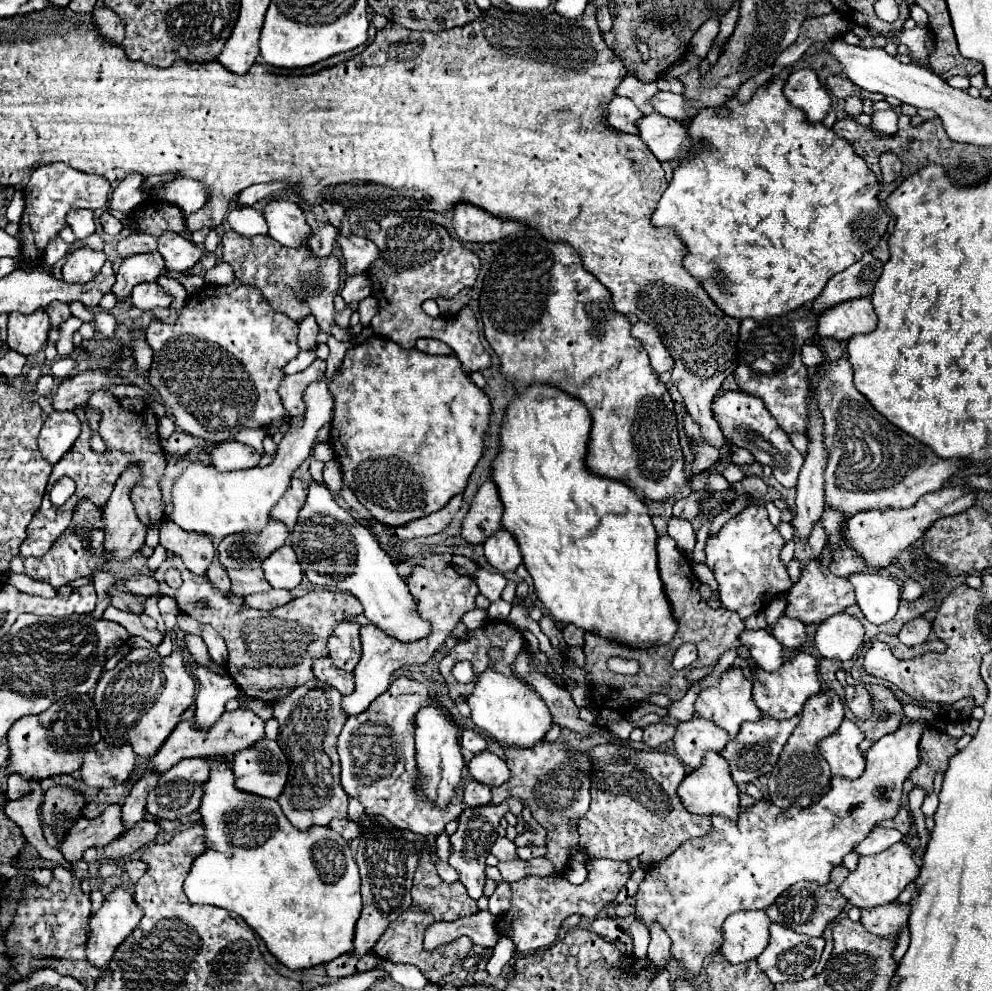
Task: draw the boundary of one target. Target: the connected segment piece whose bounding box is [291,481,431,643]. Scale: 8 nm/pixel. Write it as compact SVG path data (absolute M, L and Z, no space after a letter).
M317 481L311 483L307 501L297 519L299 521L291 531L291 547L297 553L303 573L313 585L335 587L355 595L365 609L365 617L385 635L397 641L413 643L425 639L431 633L431 623L419 617L415 599L411 597L407 583L399 577L395 563L379 547L371 531L363 527L347 509L335 503L327 487L319 485Z

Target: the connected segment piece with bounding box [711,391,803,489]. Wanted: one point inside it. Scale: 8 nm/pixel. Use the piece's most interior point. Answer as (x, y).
(743, 418)

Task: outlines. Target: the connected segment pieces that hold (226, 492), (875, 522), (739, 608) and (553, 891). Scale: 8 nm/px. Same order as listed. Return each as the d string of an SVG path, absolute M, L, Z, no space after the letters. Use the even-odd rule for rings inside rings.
M327 377L311 383L305 393L305 415L291 423L287 429L279 453L269 467L253 467L241 471L219 473L213 465L203 459L187 459L187 457L167 457L167 467L163 477L159 479L161 499L165 503L165 515L171 517L183 531L205 533L209 537L227 537L241 531L263 529L269 519L269 511L279 501L279 497L289 487L289 479L293 471L309 457L311 445L317 439L317 433L323 425L333 419L333 395L327 387Z
M941 487L923 495L913 507L907 509L875 509L863 511L847 519L845 541L855 549L869 565L891 565L891 561L911 547L923 533L941 517L949 517L967 511L975 503L975 489L971 487Z
M759 503L747 505L739 515L729 519L715 537L709 537L705 547L705 563L719 583L723 607L739 613L741 619L747 619L751 613L765 609L773 597L789 591L791 581L779 559L781 549L783 537L769 523L767 509Z
M589 859L587 861L587 879L581 885L569 883L563 875L553 877L525 877L521 881L511 883L511 907L503 915L497 917L495 929L497 933L509 937L515 943L517 953L545 949L559 937L563 919L571 915L585 915L595 919L607 905L611 905L617 893L625 887L631 877L629 863L611 861L611 859Z

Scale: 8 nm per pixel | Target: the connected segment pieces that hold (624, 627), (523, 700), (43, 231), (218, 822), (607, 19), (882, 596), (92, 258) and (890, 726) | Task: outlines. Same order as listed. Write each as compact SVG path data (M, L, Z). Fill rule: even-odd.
M531 385L527 387L525 391L517 393L509 405L507 405L507 411L505 411L505 419L501 423L501 431L499 431L499 453L497 457L493 459L491 463L491 479L493 483L497 485L497 491L499 491L499 499L503 503L503 519L501 519L501 525L505 531L509 531L521 553L523 553L523 563L527 567L527 571L531 573L533 577L533 583L535 583L535 593L539 597L539 601L543 603L545 611L551 613L551 617L563 625L577 625L581 627L583 631L591 631L595 635L603 635L611 641L617 641L621 645L627 645L627 647L651 647L651 645L665 645L669 643L673 637L675 637L675 631L677 631L677 623L671 615L671 607L669 607L669 601L665 597L665 591L663 591L663 585L661 585L661 577L659 577L659 571L657 571L657 531L651 523L651 515L645 507L645 503L641 501L641 497L631 489L627 487L625 483L621 481L613 481L613 479L607 479L607 477L599 477L595 473L591 473L585 465L585 455L587 455L587 443L589 443L589 433L591 433L591 413L589 409L585 407L583 401L579 401L577 397L571 397L569 393L565 393L563 389L559 387L551 387L551 385Z
M487 669L483 671L483 675L479 675L475 689L467 697L467 703L471 707L473 723L479 729L487 731L501 745L533 747L545 737L551 727L551 713L545 701L535 691L529 691L523 681L505 677L493 669Z
M63 163L41 165L33 171L29 183L23 189L25 213L21 219L21 255L33 265L41 265L43 253L51 237L55 237L65 225L65 217L73 209L103 209L107 205L111 183L97 175L79 173Z
M211 761L211 777L205 783L205 793L201 799L201 807L199 813L203 817L205 823L205 839L207 839L207 851L203 857L197 857L193 861L193 867L189 871L189 877L185 879L185 895L189 897L191 903L207 903L207 905L215 905L215 907L223 907L227 911L237 913L267 945L267 949L271 951L271 955L275 955L287 969L297 971L297 969L311 969L323 963L333 961L339 955L351 953L353 951L353 935L355 935L355 923L359 919L361 913L361 893L359 893L359 869L357 863L353 859L353 853L349 849L349 843L341 837L335 835L335 831L327 829L327 827L311 827L307 831L299 831L295 829L289 819L283 815L283 811L279 811L279 803L275 803L273 799L263 799L257 795L247 795L243 791L235 791L233 785L233 775L231 775L231 765L229 761Z
M599 7L595 11L595 17L597 17L597 25L599 25L601 31L609 31L611 29L611 15L609 15L607 7Z
M853 573L849 581L855 587L857 605L867 621L881 625L895 617L899 607L899 585L893 579L877 579L873 573Z
M71 247L63 265L63 281L87 283L93 279L105 263L105 253L97 253L89 247Z
M869 685L869 693L873 697L873 707L875 707L873 717L867 721L861 721L848 707L845 707L845 718L857 723L863 729L867 739L879 741L883 735L889 735L901 727L903 709L897 697L891 693L891 689L883 685Z

